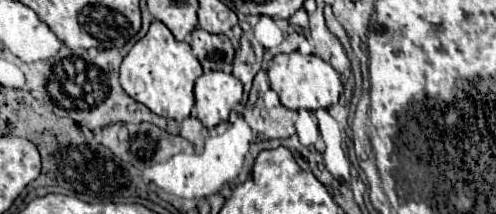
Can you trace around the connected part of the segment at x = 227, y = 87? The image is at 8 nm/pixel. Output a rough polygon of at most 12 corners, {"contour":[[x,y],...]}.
{"contour":[[222,70],[194,86],[196,116],[206,128],[228,120],[242,82]]}

